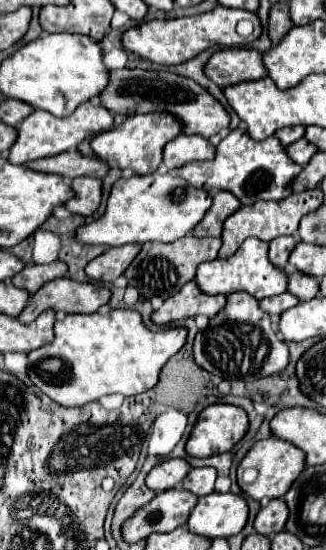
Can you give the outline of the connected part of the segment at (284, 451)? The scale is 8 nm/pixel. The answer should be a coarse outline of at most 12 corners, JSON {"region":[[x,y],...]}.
{"region":[[278,437],[252,445],[238,473],[260,477],[240,483],[252,499],[284,497],[306,467],[306,455]]}

